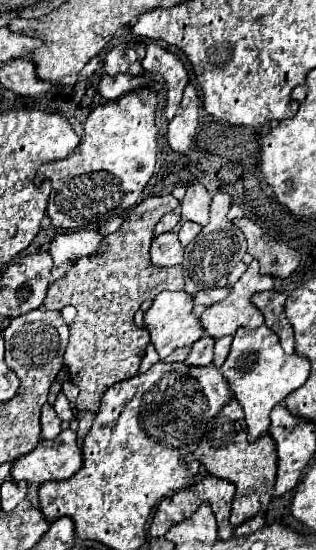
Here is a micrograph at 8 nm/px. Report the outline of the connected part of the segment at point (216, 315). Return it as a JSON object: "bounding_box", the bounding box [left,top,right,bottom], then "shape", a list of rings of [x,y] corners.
{"bounding_box":[201,262,275,338],"shape":[[[251,262],[247,272],[235,282],[233,294],[229,294],[223,302],[217,302],[209,306],[201,314],[201,324],[207,330],[211,338],[221,338],[221,336],[233,336],[239,326],[245,328],[255,328],[261,322],[255,322],[255,316],[259,310],[251,304],[253,292],[259,290],[271,290],[275,286],[273,276],[265,276],[259,272],[259,262]]]}

